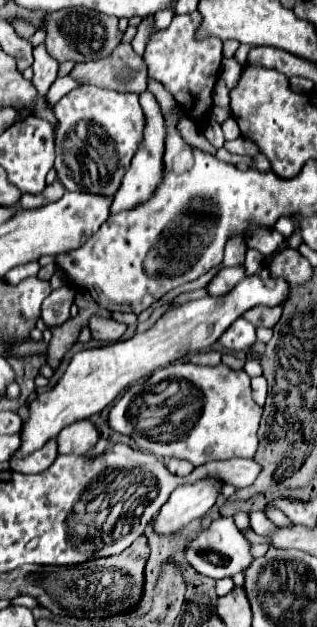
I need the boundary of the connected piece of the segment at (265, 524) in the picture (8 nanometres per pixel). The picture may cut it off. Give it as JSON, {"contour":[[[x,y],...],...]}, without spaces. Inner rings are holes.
{"contour":[[[251,512],[251,528],[259,536],[265,536],[265,534],[271,534],[271,530],[277,530],[277,526],[265,516],[265,512]]]}

